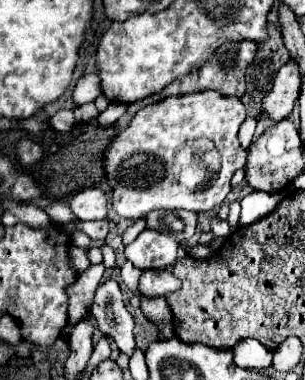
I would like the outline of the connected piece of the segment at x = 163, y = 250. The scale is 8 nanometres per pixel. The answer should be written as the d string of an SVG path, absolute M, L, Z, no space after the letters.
M145 229L135 241L125 245L125 255L137 269L167 269L177 261L177 247L179 243L173 237Z

